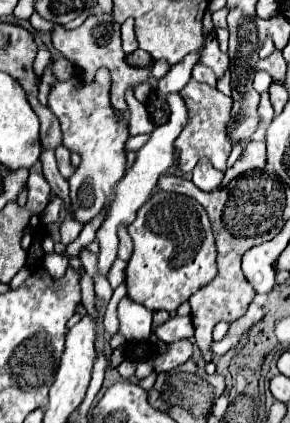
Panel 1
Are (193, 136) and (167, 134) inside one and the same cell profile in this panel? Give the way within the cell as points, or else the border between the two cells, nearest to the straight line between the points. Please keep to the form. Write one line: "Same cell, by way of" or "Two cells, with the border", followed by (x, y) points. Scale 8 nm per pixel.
Two cells, with the border (178, 167), (178, 154), (175, 142), (179, 134), (182, 134), (183, 130), (192, 122), (190, 106), (187, 106), (186, 97), (181, 93)

